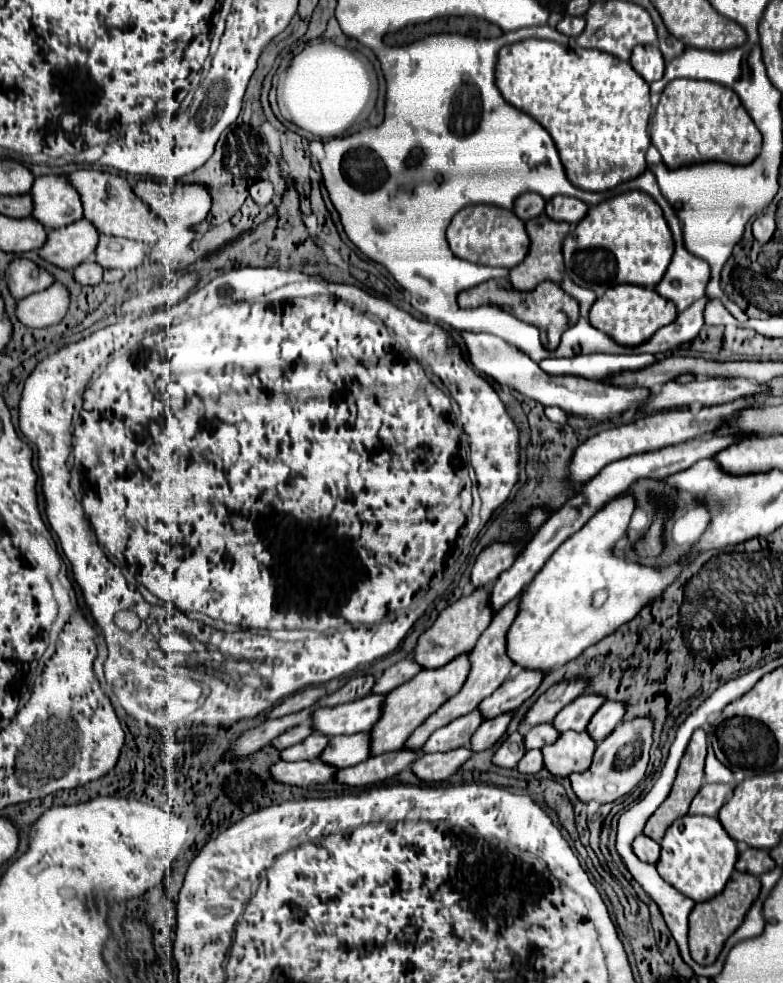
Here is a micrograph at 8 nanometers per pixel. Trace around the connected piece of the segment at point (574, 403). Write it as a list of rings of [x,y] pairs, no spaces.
[[[461,333],[461,337],[465,341],[467,355],[477,371],[493,377],[501,385],[505,385],[505,383],[513,385],[519,393],[543,403],[545,407],[557,405],[565,413],[571,413],[577,417],[589,417],[589,419],[597,419],[597,421],[621,419],[625,413],[637,409],[639,403],[643,403],[651,395],[649,389],[619,389],[619,387],[611,387],[611,385],[583,379],[583,377],[565,377],[565,375],[545,373],[521,349],[517,349],[489,333]]]

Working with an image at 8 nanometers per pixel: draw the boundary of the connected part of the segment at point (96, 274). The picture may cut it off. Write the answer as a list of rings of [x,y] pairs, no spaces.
[[[81,263],[73,269],[73,279],[81,285],[97,285],[101,283],[103,269],[97,263]]]

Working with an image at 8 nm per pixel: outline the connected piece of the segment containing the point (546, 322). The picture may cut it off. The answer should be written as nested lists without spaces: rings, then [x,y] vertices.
[[[487,281],[487,285],[479,285],[479,287],[475,287],[473,291],[463,291],[463,293],[459,293],[459,301],[461,301],[463,307],[477,307],[477,305],[481,305],[481,301],[485,301],[485,297],[487,297],[487,301],[489,301],[491,305],[497,305],[497,307],[509,311],[511,315],[519,317],[521,321],[527,321],[527,323],[535,325],[535,327],[541,331],[541,341],[543,341],[543,345],[545,345],[549,351],[557,349],[561,335],[563,335],[569,327],[573,327],[573,325],[577,323],[577,319],[579,319],[579,303],[577,303],[571,295],[567,295],[567,293],[565,293],[557,283],[553,283],[553,281],[543,281],[543,283],[537,285],[533,291],[527,291],[527,293],[515,291],[507,281]]]

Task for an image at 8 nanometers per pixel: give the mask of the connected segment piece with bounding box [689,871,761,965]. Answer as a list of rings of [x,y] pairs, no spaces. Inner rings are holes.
[[[733,871],[733,877],[727,881],[725,889],[717,897],[703,901],[703,903],[697,903],[693,907],[693,911],[689,915],[689,951],[691,951],[693,961],[697,961],[699,965],[715,963],[717,955],[723,949],[723,943],[741,925],[745,913],[749,911],[749,907],[757,899],[759,889],[761,889],[761,883],[757,877],[753,877],[749,873]]]

